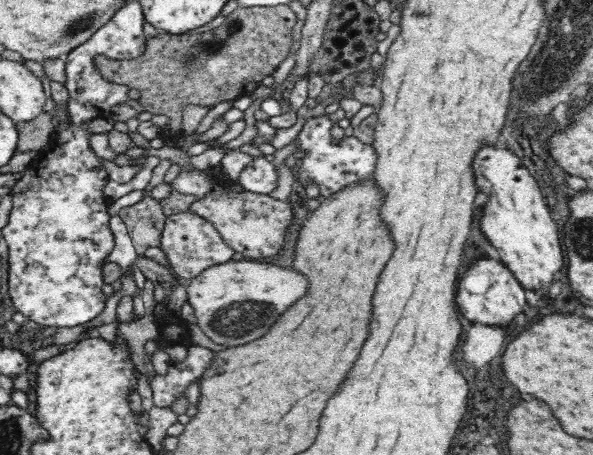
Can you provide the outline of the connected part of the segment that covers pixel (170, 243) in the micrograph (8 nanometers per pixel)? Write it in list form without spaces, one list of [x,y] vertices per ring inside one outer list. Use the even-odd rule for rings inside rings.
[[[190,210],[166,217],[160,247],[176,275],[184,280],[199,276],[210,266],[230,261],[235,253],[229,245],[224,243],[223,237],[211,221]]]

